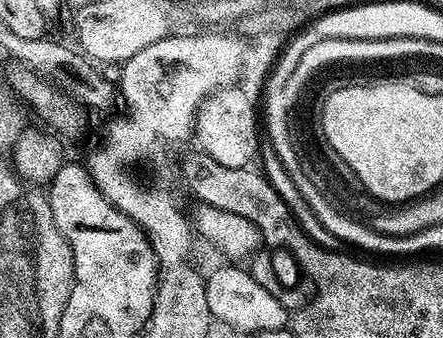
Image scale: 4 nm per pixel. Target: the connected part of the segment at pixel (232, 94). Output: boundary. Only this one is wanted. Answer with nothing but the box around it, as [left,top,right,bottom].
[193,86,261,168]

